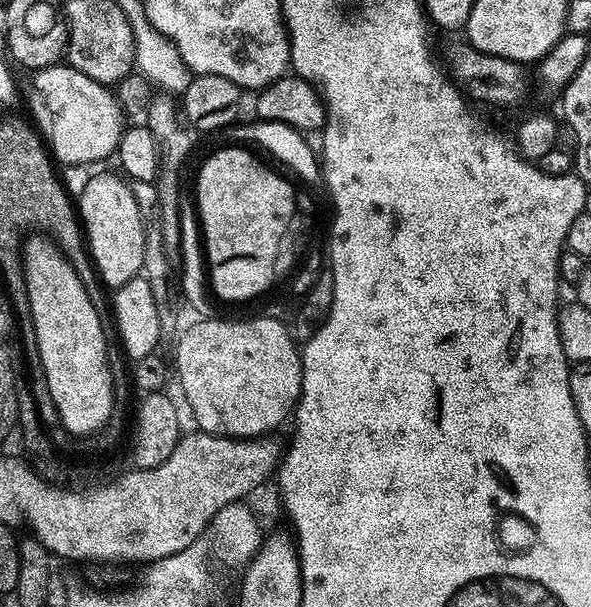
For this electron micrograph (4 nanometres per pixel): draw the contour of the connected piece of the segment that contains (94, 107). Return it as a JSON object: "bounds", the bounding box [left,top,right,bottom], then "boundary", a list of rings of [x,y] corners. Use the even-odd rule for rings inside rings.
{"bounds":[33,62,124,165],"boundary":[[[62,62],[37,69],[33,76],[34,88],[42,92],[42,108],[46,111],[42,124],[46,127],[48,148],[59,165],[92,164],[117,153],[124,131],[124,117],[117,95],[106,96],[105,87],[90,80],[88,74],[68,70]]]}

